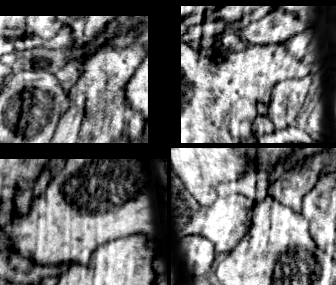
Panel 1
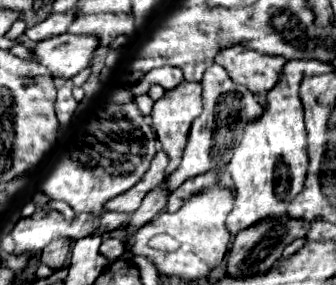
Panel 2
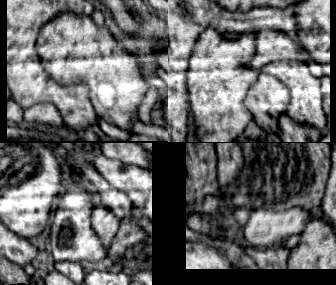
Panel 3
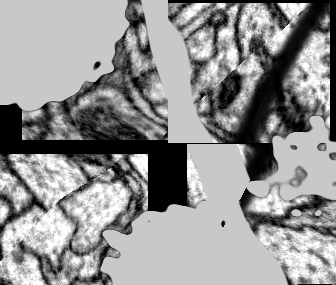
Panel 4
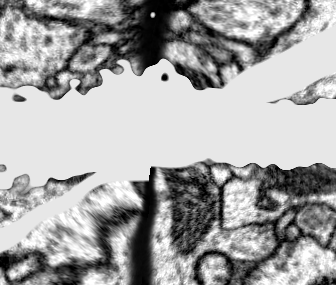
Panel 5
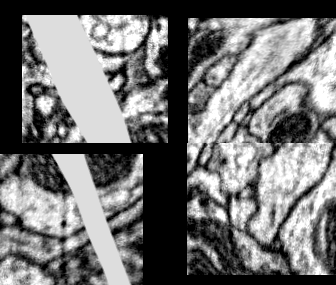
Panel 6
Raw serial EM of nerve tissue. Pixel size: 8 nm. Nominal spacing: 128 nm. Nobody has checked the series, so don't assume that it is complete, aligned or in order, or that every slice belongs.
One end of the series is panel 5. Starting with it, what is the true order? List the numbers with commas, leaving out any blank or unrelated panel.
5, 1, 4, 6, 2, 3

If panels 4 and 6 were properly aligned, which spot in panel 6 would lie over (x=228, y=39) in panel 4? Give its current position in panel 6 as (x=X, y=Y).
(x=204, y=64)

